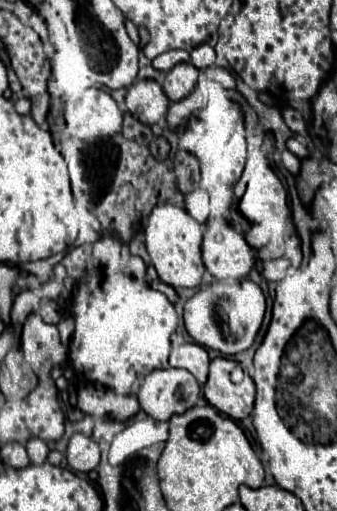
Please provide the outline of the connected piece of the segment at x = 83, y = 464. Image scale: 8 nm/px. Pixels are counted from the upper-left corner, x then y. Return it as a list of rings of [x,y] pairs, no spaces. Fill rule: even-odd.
[[[75,433],[67,445],[67,463],[71,469],[89,473],[99,463],[99,445],[83,433]]]

